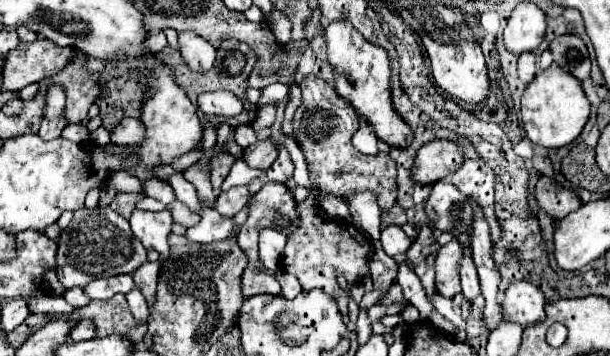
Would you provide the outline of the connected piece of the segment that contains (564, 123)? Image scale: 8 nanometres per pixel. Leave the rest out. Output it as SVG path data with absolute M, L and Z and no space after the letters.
M552 66L540 72L522 94L522 122L526 136L548 150L558 150L574 142L590 116L590 102L582 90L582 84L568 72Z

